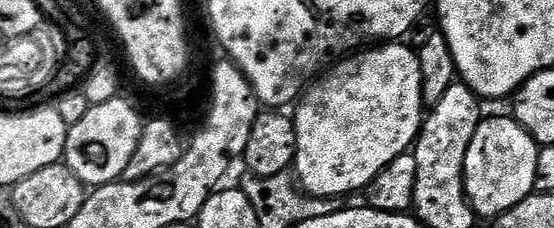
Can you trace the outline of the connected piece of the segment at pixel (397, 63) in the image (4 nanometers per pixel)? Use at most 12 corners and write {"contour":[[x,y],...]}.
{"contour":[[341,59],[292,114],[292,170],[342,200],[413,147],[420,60]]}

